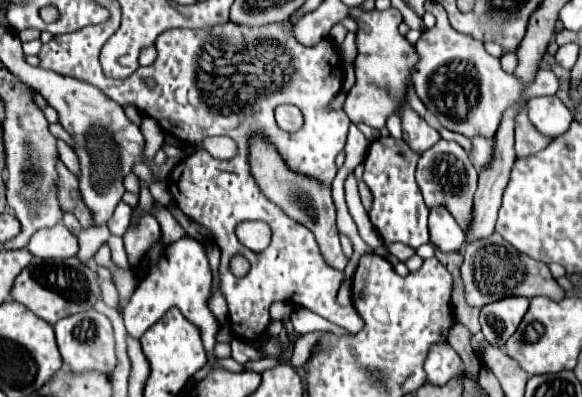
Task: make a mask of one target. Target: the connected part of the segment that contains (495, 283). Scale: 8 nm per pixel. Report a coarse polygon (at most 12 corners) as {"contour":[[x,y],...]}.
{"contour":[[498,233],[466,247],[466,303],[564,297],[548,265]]}

